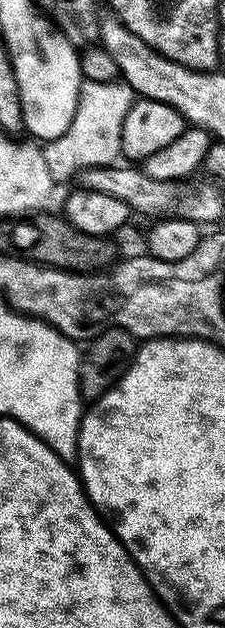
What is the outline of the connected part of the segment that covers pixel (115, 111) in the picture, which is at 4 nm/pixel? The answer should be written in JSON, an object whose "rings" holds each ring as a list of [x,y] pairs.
{"rings":[[[125,81],[83,82],[72,125],[63,135],[49,140],[42,147],[42,156],[48,161],[48,173],[52,173],[55,184],[62,185],[70,178],[73,180],[89,167],[109,167],[119,162],[124,117],[128,117],[131,102],[132,92]]]}

